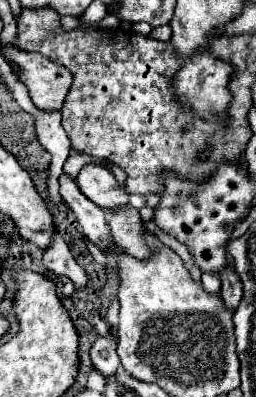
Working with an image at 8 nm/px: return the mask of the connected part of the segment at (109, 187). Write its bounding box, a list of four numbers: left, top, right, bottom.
[77,166,129,210]

